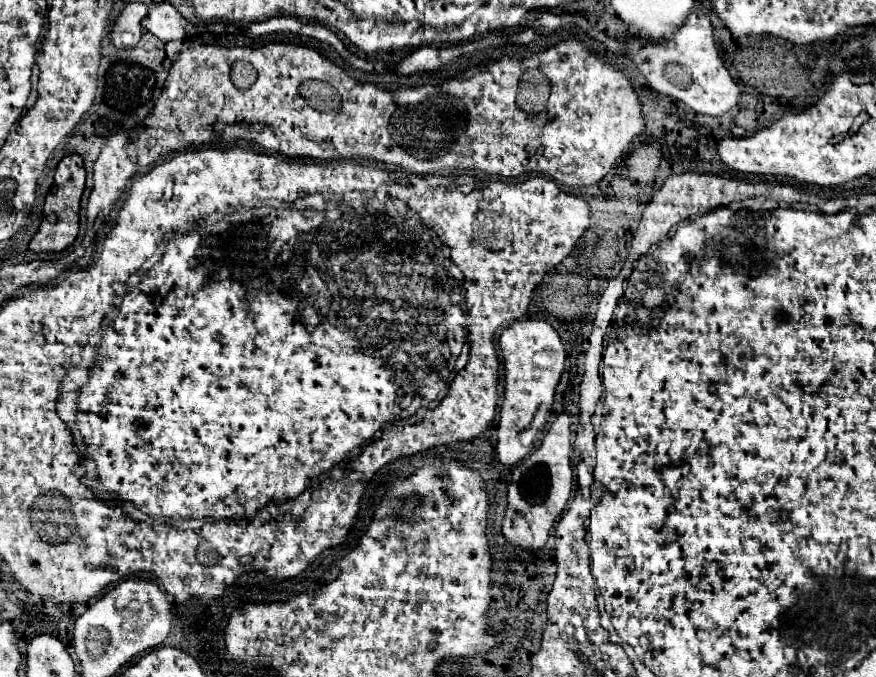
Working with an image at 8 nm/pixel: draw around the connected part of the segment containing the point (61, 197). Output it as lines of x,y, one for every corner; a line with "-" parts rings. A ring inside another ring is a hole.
73,154
73,156
65,156
57,170
55,170
55,182
51,186
51,192
47,194
47,200
45,200
45,216
43,216
43,222
37,230
37,234
33,236
33,240
29,242
29,250
31,252
61,252
65,248
69,248
79,232
79,200
81,200
81,194
83,194
83,188
85,188
85,168
83,168
83,158
-
47,214
55,214
57,216
57,222
49,222
47,220

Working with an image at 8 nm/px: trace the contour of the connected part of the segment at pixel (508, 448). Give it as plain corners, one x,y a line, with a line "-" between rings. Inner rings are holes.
543,318
515,320
499,336
499,348
503,352
503,368
505,368
505,398
499,410
497,454
499,462
515,464
531,452
531,448
519,442
517,434
529,426
535,410
541,404
553,402
555,386
561,378
565,364
565,348
557,330
551,326
549,320

